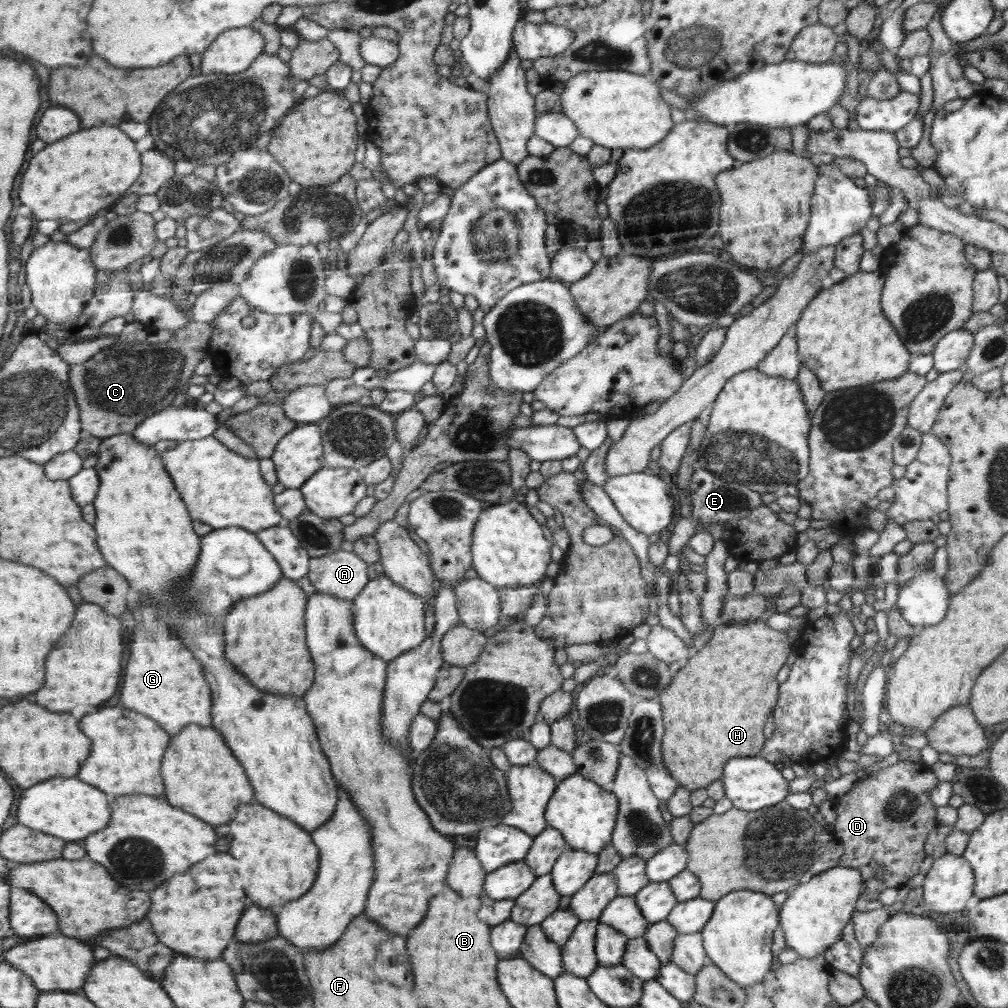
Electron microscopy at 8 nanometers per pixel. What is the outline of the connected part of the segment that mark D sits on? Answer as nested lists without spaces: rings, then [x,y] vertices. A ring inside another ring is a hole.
[[[906,759],[888,766],[856,783],[852,789],[842,794],[835,801],[836,823],[834,836],[844,846],[844,856],[840,858],[840,867],[855,868],[862,873],[865,890],[862,892],[859,910],[869,911],[883,906],[876,901],[878,894],[886,888],[899,887],[919,873],[926,860],[924,844],[928,833],[939,827],[938,806],[930,800],[930,791],[938,785],[932,770],[926,770],[922,762],[916,763]]]

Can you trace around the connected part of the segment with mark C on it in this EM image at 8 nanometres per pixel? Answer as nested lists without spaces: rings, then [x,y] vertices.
[[[192,310],[186,312],[190,324],[186,329],[176,332],[172,340],[166,344],[125,345],[121,342],[112,348],[104,349],[84,364],[74,364],[71,370],[71,382],[75,394],[78,394],[80,410],[83,412],[85,434],[100,438],[110,438],[116,434],[133,433],[147,419],[168,407],[176,400],[176,396],[186,394],[190,378],[194,376],[198,364],[209,357],[211,341],[215,333],[212,323],[196,322]]]

